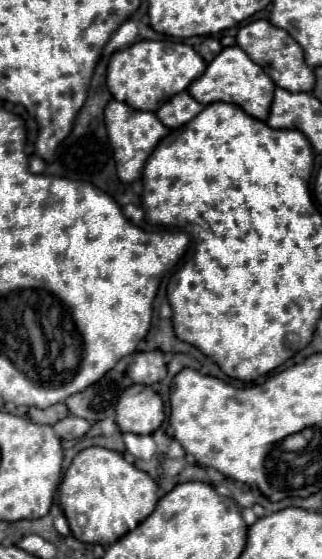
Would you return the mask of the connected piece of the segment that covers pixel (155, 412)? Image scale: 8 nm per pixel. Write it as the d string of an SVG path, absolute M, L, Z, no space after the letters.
M133 384L121 394L115 414L119 430L131 434L153 434L165 420L163 400L153 388L141 384Z

